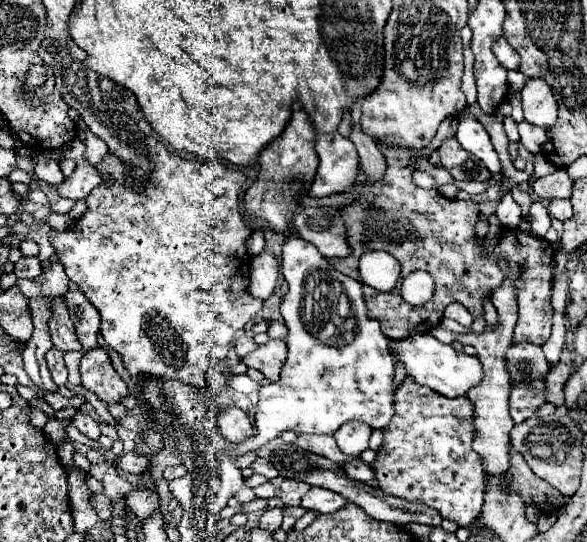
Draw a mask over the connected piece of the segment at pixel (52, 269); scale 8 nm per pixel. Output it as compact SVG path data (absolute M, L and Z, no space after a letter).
M60 259L48 261L48 269L44 269L36 279L32 281L18 281L20 293L30 299L36 295L50 295L50 297L62 297L68 293L68 275L64 273L64 265Z

